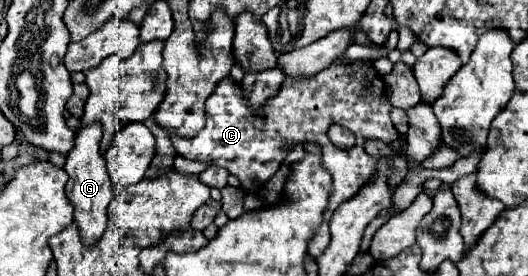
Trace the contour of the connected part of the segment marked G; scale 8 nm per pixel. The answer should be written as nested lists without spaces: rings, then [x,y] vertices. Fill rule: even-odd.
[[[101,122],[83,126],[75,134],[75,144],[67,154],[67,164],[65,164],[65,170],[69,174],[69,182],[65,188],[67,198],[75,208],[75,222],[81,228],[83,240],[89,244],[97,242],[103,236],[103,230],[107,228],[107,208],[109,202],[113,200],[113,184],[107,174],[107,160],[99,152],[99,142],[101,142]]]

